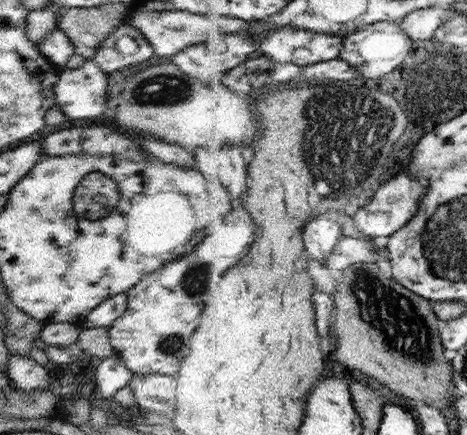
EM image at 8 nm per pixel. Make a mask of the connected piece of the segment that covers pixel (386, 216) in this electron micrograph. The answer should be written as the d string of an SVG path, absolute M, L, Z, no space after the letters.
M409 167L406 168L406 172L402 172L398 178L390 180L386 186L382 184L376 190L375 196L368 205L355 211L357 228L366 236L383 240L384 242L387 241L418 216L420 206L422 206L421 200L425 197L428 189L429 180L416 178L409 172Z

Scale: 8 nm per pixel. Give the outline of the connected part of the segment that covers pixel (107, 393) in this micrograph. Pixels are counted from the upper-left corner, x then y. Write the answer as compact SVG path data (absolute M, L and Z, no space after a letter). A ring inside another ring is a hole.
M116 355L106 357L102 361L96 369L94 378L92 385L97 385L101 396L111 400L121 388L132 383L134 374L128 370L123 359Z

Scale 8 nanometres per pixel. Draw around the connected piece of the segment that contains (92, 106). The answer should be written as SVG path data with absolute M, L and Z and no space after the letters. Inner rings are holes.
M87 59L76 70L63 69L54 86L55 106L67 119L94 119L107 114L108 76L96 62Z

